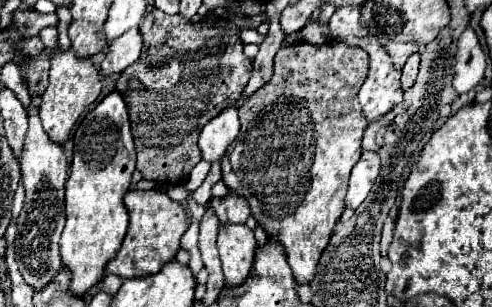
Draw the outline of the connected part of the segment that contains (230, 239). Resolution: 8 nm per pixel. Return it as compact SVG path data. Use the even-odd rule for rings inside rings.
M226 224L220 226L218 234L218 252L224 270L224 290L240 286L248 278L258 242L254 232L246 224Z

